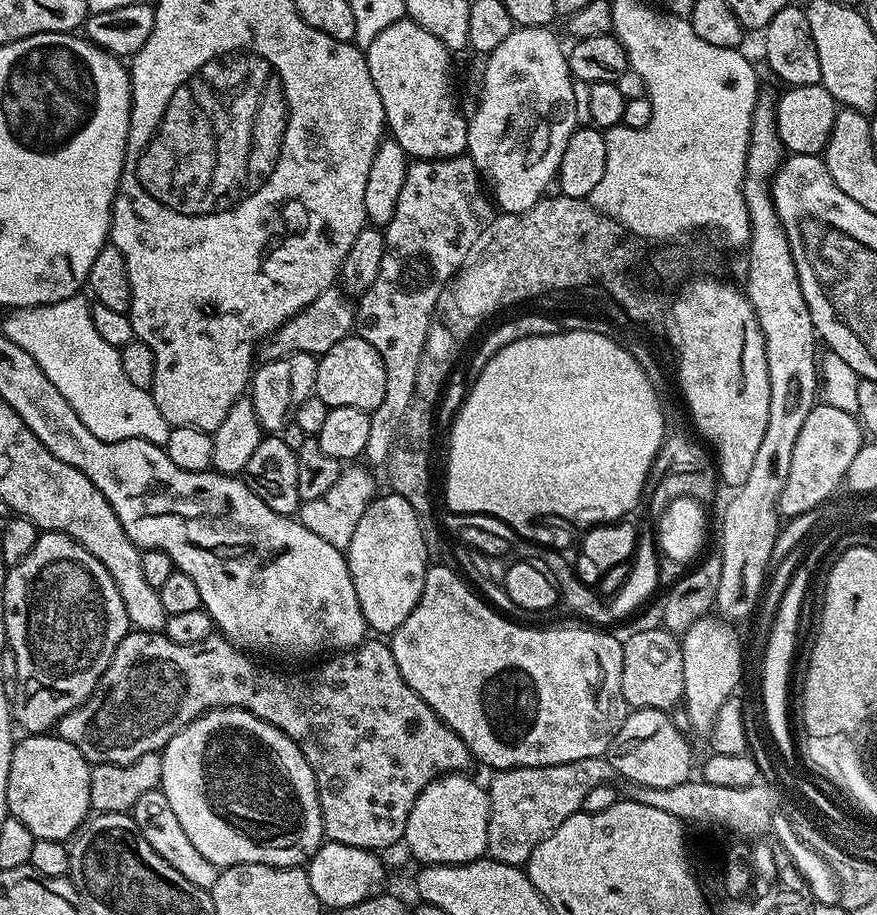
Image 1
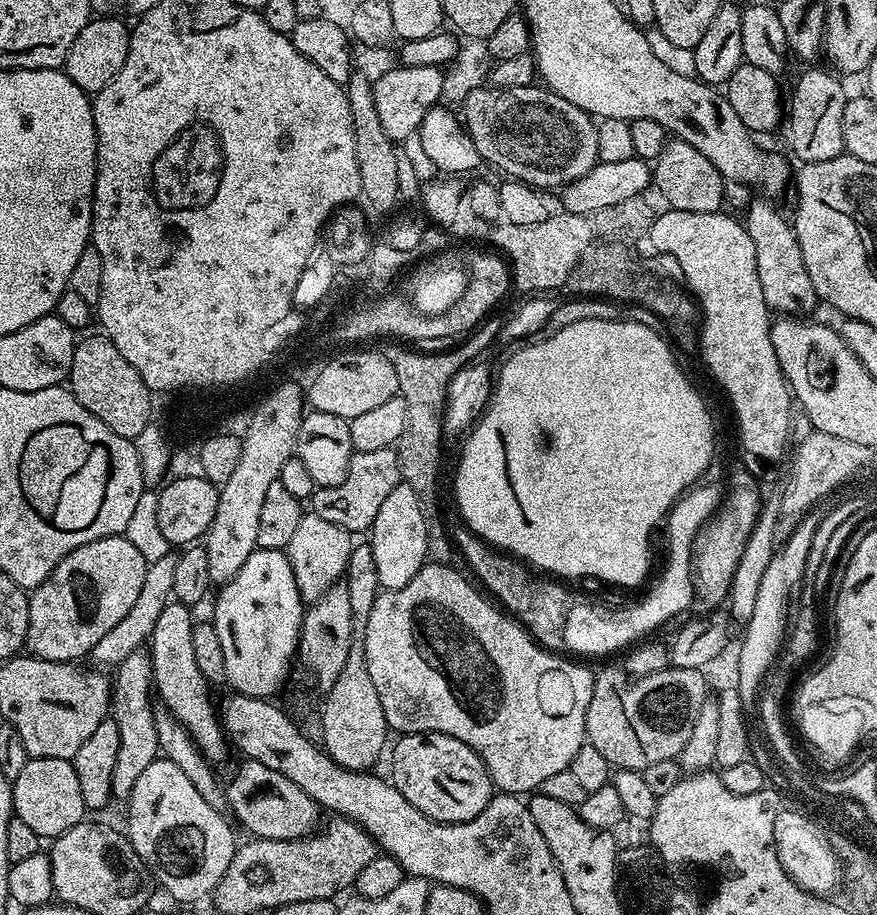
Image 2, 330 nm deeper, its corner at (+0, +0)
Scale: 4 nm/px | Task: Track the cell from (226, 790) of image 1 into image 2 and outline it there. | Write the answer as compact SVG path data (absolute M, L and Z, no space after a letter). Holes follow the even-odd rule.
M169 602L162 614L158 614L158 622L154 622L150 637L154 692L159 703L169 708L178 723L187 730L205 760L215 762L222 759L228 750L230 752L230 741L222 727L217 705L214 700L212 704L212 696L208 693L208 679L194 662L194 650L190 646L194 623L192 612L193 609L187 604Z

